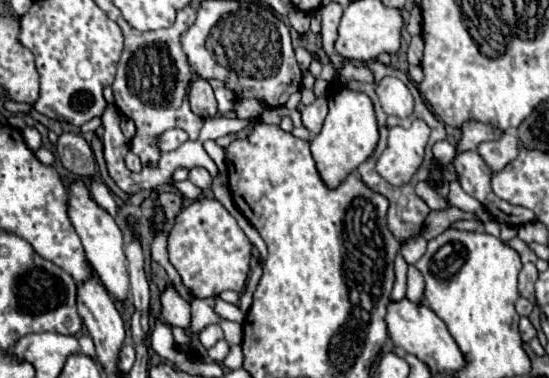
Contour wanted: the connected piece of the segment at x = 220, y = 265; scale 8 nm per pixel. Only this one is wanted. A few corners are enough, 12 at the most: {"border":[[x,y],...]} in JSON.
{"border":[[215,198],[175,220],[169,260],[193,296],[243,292],[253,244]]}

